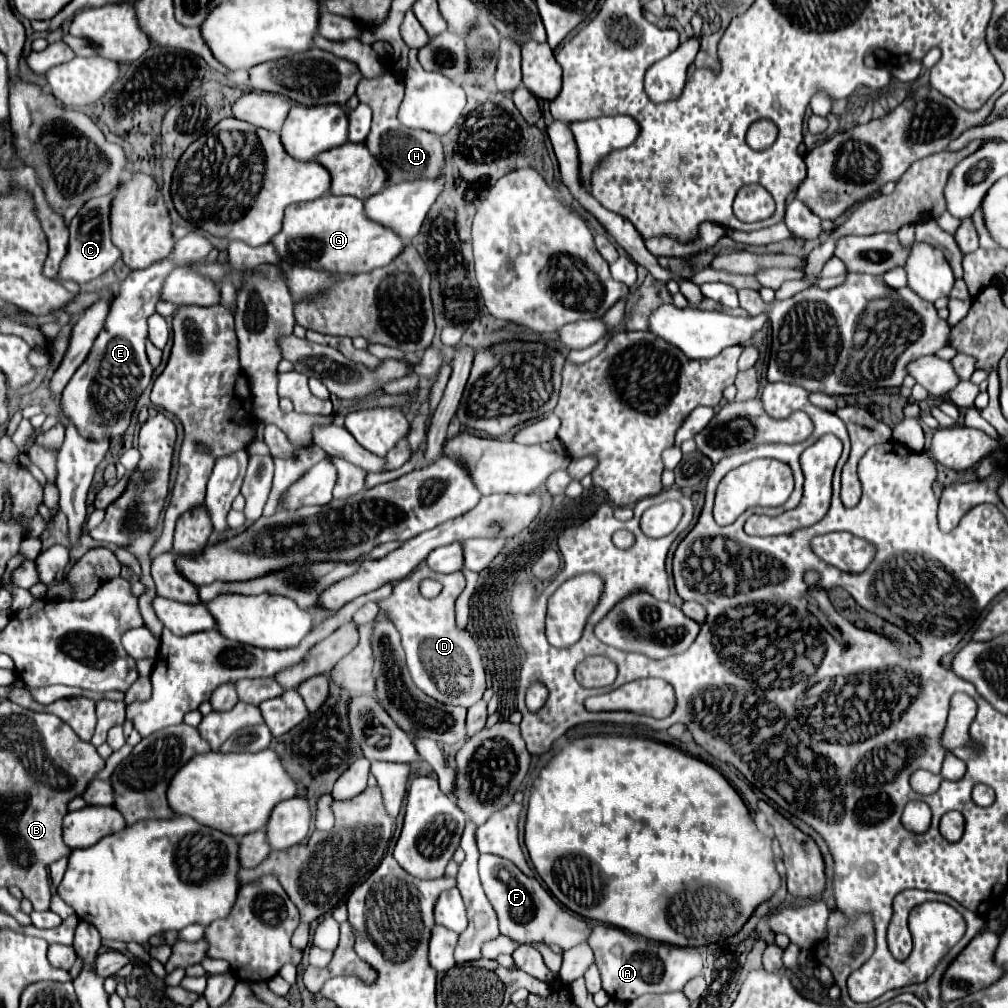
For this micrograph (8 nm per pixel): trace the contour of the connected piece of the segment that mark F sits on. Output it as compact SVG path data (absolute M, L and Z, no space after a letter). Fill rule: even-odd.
M481 855L479 875L481 875L485 895L497 913L499 929L513 943L523 945L523 943L535 941L535 933L545 933L545 941L549 945L555 943L563 949L571 949L587 941L591 925L585 919L579 919L575 913L563 909L561 903L555 897L551 897L549 891L541 885L541 881L529 879L527 875L523 875L509 859L503 859L497 855ZM503 869L505 869L505 879L499 877Z

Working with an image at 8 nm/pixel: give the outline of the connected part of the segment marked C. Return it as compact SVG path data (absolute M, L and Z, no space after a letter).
M111 195L95 197L83 205L83 209L77 213L77 217L73 217L73 221L69 225L69 231L71 231L69 249L67 249L67 255L61 261L61 269L59 269L57 277L53 277L53 281L57 281L57 283L75 281L77 285L87 283L87 281L103 275L107 269L111 269L115 265L115 261L121 257L117 247L111 243L109 205L111 205Z

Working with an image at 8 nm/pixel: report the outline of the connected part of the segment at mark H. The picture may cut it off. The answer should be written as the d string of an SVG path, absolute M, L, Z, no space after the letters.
M393 71L377 79L363 79L357 87L359 101L373 109L373 125L365 145L373 155L379 155L377 159L381 161L381 165L385 165L385 171L391 177L389 185L397 185L401 181L413 181L417 177L437 179L445 167L443 145L433 133L407 129L397 121L397 109L403 101L403 91L405 85L395 77Z

